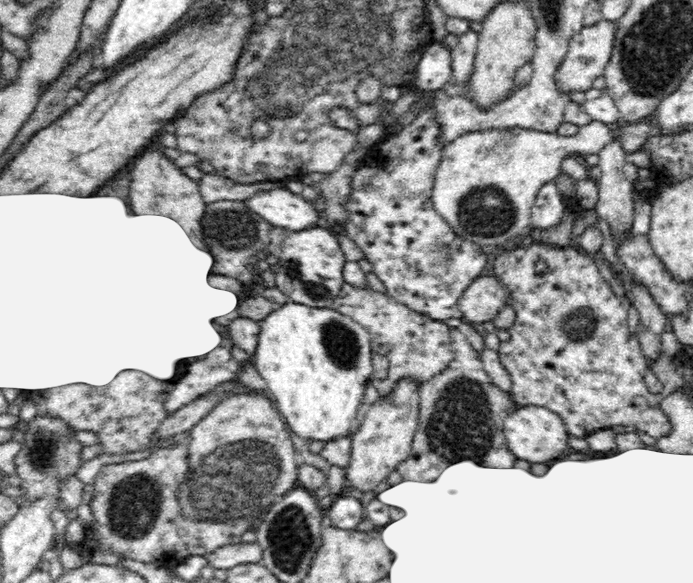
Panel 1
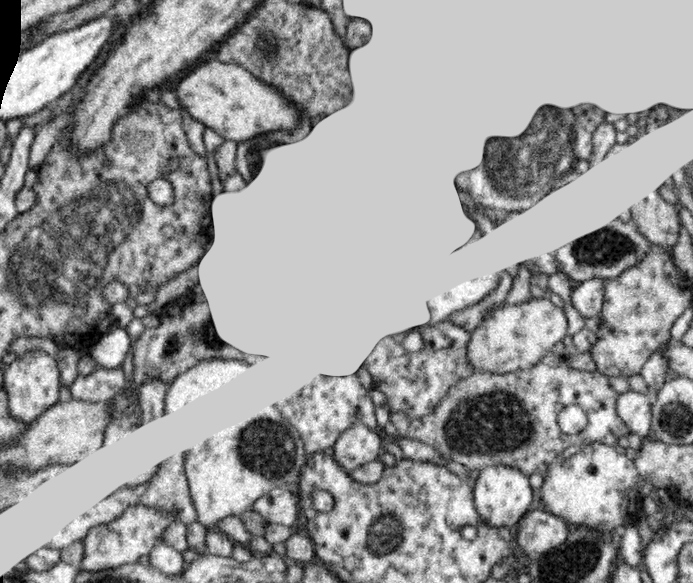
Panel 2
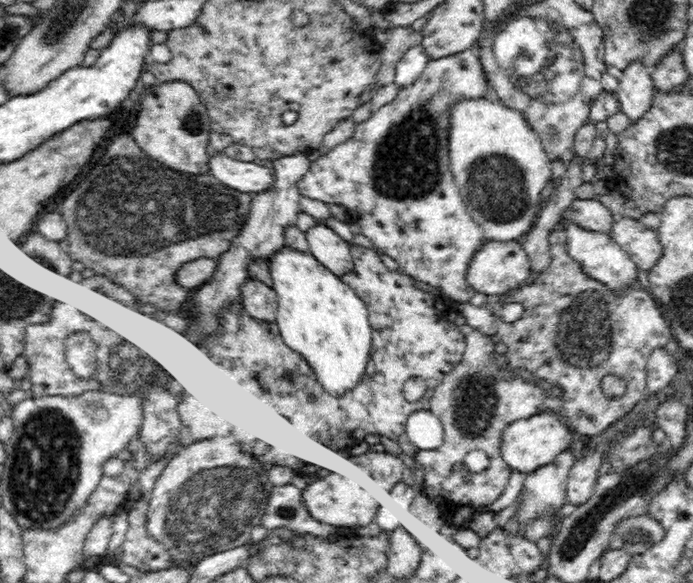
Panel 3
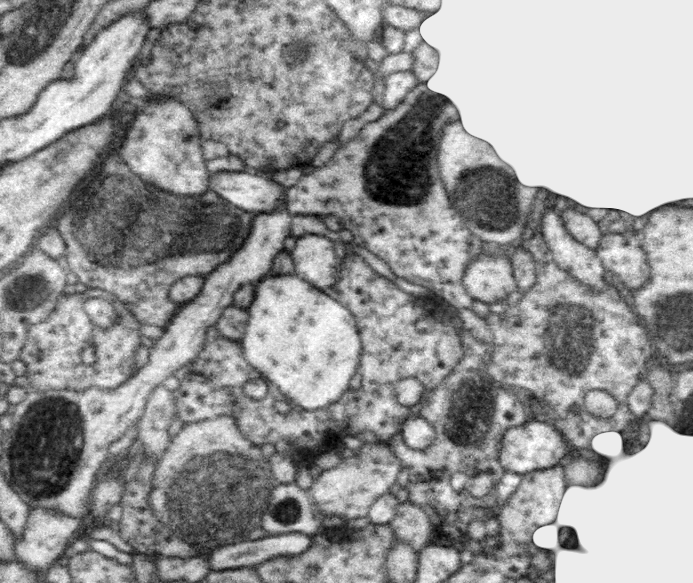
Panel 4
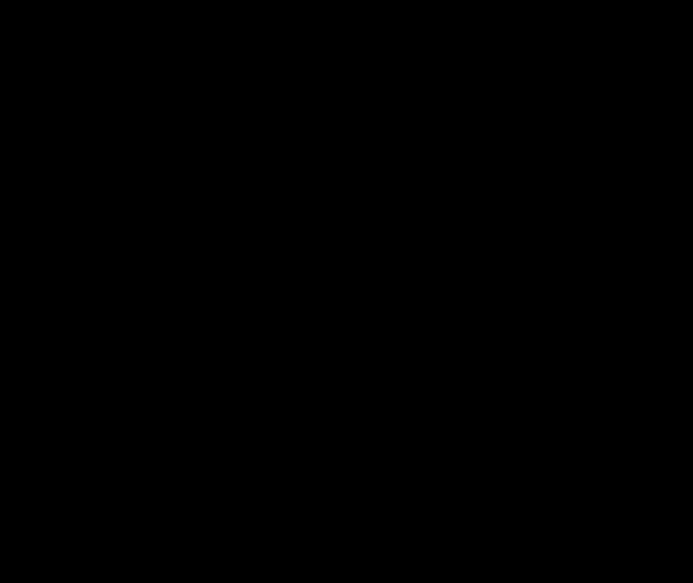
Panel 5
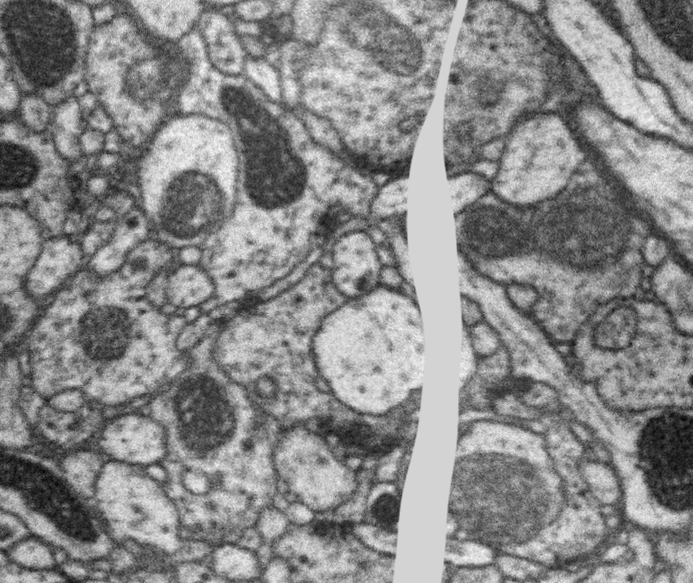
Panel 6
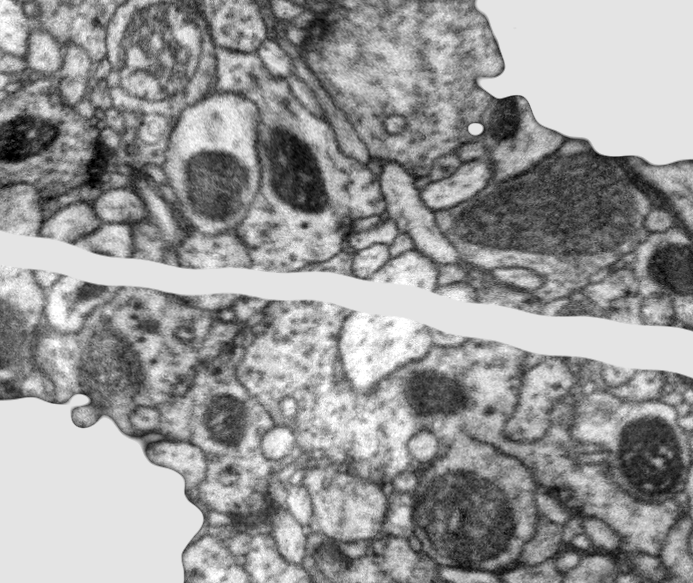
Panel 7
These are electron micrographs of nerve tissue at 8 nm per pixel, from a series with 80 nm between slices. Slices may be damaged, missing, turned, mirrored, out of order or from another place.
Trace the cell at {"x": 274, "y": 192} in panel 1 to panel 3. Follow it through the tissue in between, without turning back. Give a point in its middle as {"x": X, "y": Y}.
{"x": 250, "y": 178}

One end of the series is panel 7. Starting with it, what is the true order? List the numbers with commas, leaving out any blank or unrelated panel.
7, 3, 4, 6, 2, 1

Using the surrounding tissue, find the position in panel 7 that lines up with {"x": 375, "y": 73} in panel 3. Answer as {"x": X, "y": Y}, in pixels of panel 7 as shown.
{"x": 306, "y": 68}

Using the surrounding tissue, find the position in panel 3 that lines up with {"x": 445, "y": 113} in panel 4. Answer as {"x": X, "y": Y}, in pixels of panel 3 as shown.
{"x": 460, "y": 91}

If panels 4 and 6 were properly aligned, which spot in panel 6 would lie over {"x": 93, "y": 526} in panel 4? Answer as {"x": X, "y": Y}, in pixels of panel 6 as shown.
{"x": 623, "y": 531}

